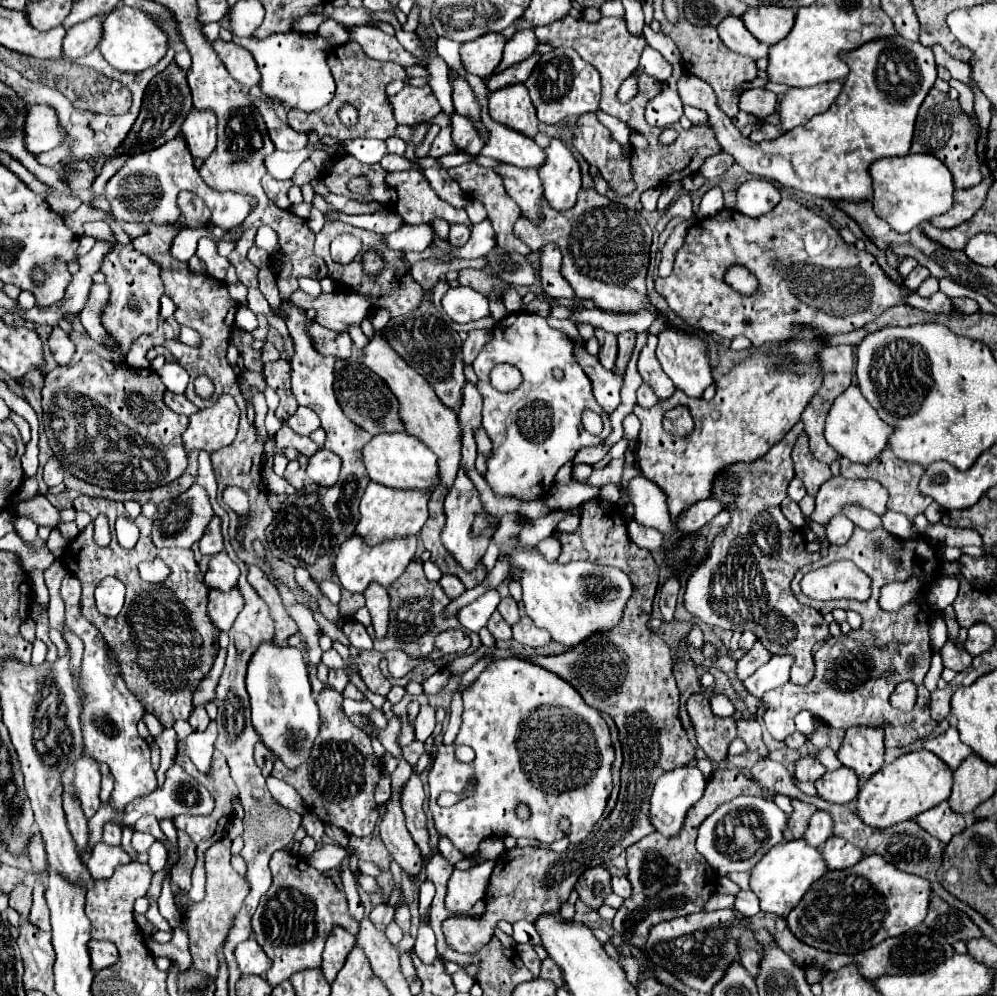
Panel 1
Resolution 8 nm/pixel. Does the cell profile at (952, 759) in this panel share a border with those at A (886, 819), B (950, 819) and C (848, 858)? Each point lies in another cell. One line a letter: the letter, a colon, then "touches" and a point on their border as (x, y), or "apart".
A: touches (939, 758)
B: apart
C: apart

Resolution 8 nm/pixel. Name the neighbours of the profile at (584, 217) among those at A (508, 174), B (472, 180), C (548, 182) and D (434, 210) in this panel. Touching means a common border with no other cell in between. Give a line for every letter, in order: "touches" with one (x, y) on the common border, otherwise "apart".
A: touches (540, 213)
B: touches (516, 236)
C: touches (559, 209)
D: apart

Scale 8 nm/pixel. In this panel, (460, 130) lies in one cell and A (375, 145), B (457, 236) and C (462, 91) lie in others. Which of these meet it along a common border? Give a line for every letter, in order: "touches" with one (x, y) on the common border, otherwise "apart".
A: apart
B: apart
C: touches (474, 123)

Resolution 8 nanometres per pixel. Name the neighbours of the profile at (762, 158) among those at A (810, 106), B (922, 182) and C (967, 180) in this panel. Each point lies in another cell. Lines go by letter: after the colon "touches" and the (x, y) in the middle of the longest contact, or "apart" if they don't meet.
A: touches (817, 113)
B: touches (878, 160)
C: touches (916, 118)

